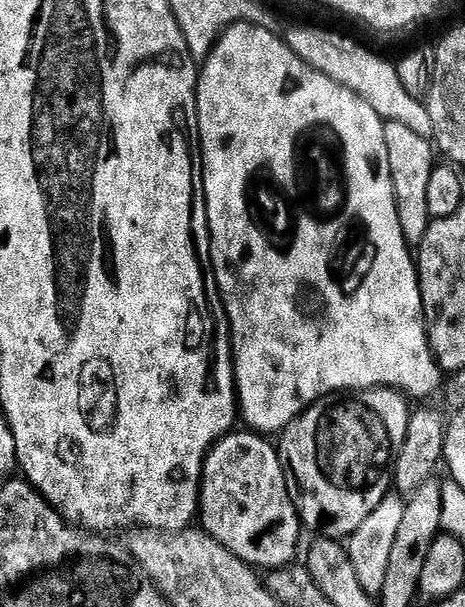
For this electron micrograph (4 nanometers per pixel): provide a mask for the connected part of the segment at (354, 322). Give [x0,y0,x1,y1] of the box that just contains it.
[196,20,442,436]

